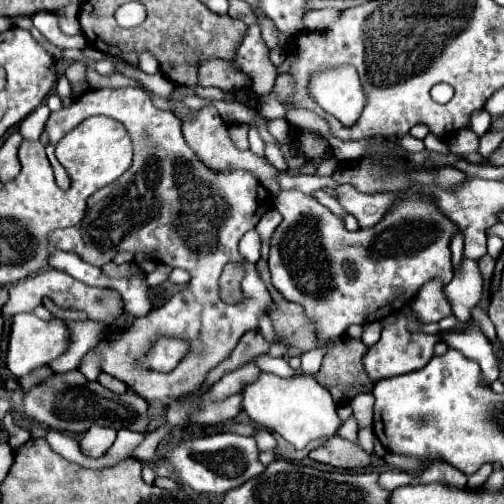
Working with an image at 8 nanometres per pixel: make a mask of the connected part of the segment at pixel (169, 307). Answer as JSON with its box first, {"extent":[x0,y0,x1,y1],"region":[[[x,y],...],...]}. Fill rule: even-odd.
{"extent":[46,88,274,406],"region":[[[106,88],[84,92],[68,108],[50,114],[46,122],[50,144],[58,144],[66,132],[94,114],[104,114],[124,124],[134,142],[134,162],[114,184],[88,198],[86,214],[76,228],[54,230],[48,236],[50,248],[76,252],[82,260],[98,266],[112,262],[118,252],[142,252],[150,254],[154,262],[168,264],[170,268],[184,268],[190,274],[186,289],[173,295],[160,308],[152,310],[146,318],[138,318],[138,324],[114,332],[108,340],[102,340],[96,346],[100,354],[100,368],[104,372],[126,382],[128,388],[148,402],[158,400],[168,406],[172,400],[196,392],[206,374],[232,354],[246,332],[258,330],[260,318],[274,306],[256,264],[248,264],[242,288],[246,300],[232,306],[224,304],[218,296],[218,278],[224,264],[244,262],[238,252],[238,242],[258,224],[262,214],[272,208],[272,196],[260,180],[246,170],[210,172],[186,144],[180,120],[170,110],[154,108],[148,92],[142,88]],[[186,202],[190,202],[190,244],[184,236],[186,232],[180,232]],[[162,336],[186,340],[190,346],[182,366],[170,374],[138,366],[138,358],[142,358]]]}

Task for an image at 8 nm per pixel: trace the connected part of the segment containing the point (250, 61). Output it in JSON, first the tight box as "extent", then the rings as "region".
{"extent":[234,24,278,96],"region":[[[258,24],[250,26],[248,32],[246,32],[246,36],[244,36],[244,40],[242,40],[242,44],[236,50],[234,64],[240,70],[244,70],[246,74],[252,76],[254,90],[260,96],[272,90],[274,80],[276,80],[276,74],[278,74],[276,68],[274,68],[274,64],[270,62],[268,54],[270,54],[270,48],[262,40],[260,26]]]}

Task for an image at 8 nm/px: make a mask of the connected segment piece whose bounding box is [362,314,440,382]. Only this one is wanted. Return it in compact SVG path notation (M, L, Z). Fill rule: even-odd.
M400 314L398 320L394 320L390 326L386 326L382 330L382 338L366 352L364 356L364 368L368 372L368 376L376 382L382 378L390 378L390 376L400 376L400 374L408 374L408 372L416 372L420 368L424 368L430 358L434 356L434 346L440 342L438 334L426 334L422 330L418 332L410 332L408 330L408 316Z

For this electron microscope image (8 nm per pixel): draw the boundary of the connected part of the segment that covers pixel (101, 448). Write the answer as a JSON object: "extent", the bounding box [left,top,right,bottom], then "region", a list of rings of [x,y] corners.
{"extent":[80,426,116,458],"region":[[[94,426],[80,438],[80,448],[86,456],[98,458],[98,456],[104,456],[108,452],[108,448],[114,444],[114,440],[116,440],[114,428]]]}

